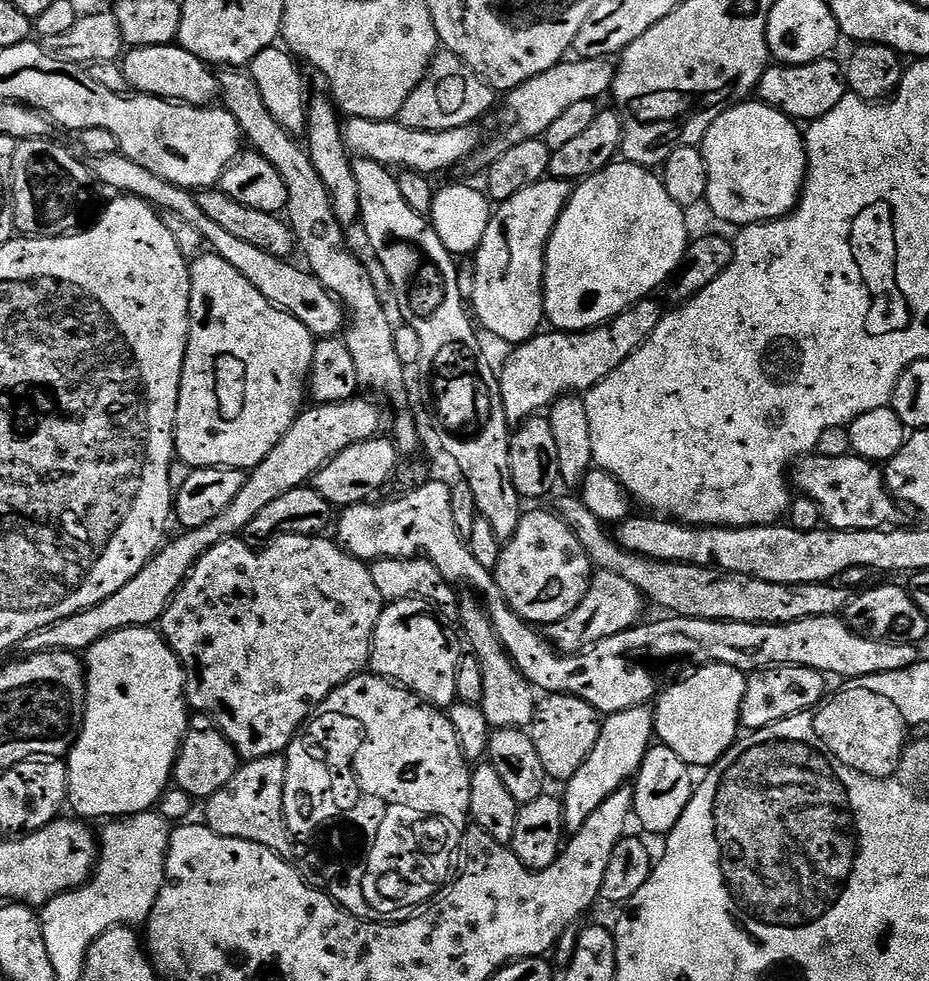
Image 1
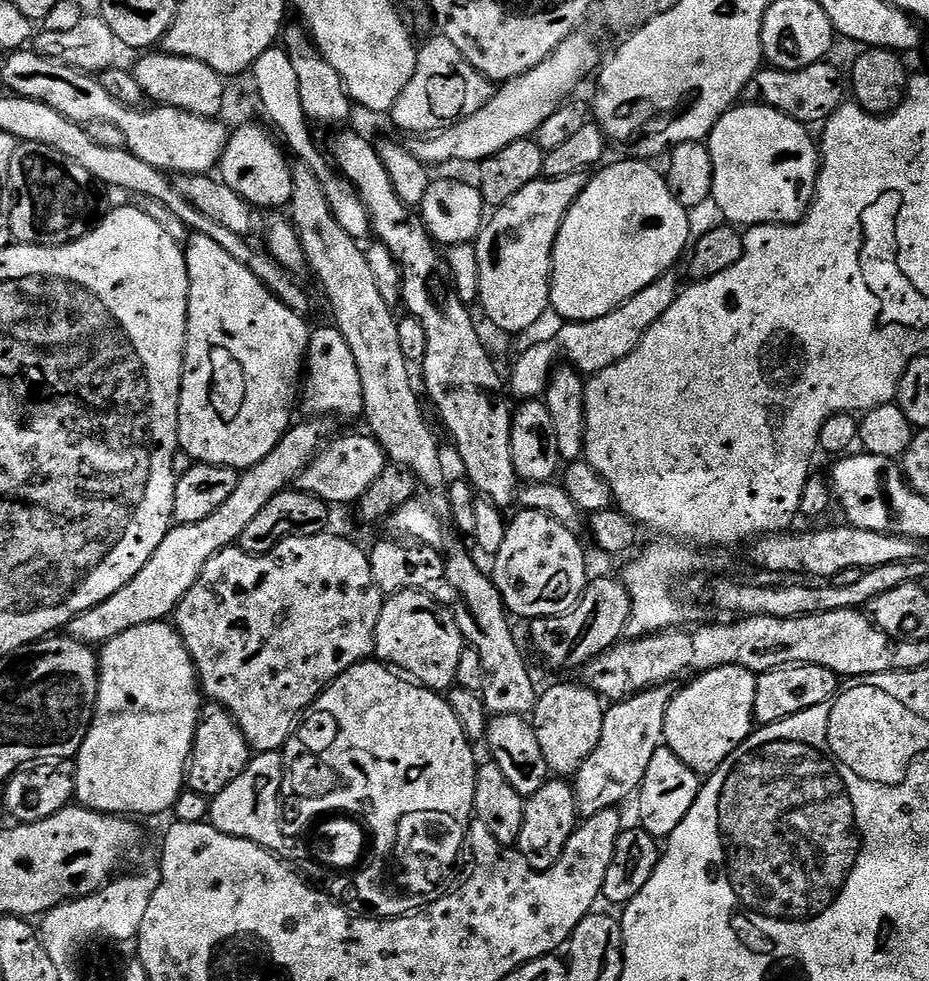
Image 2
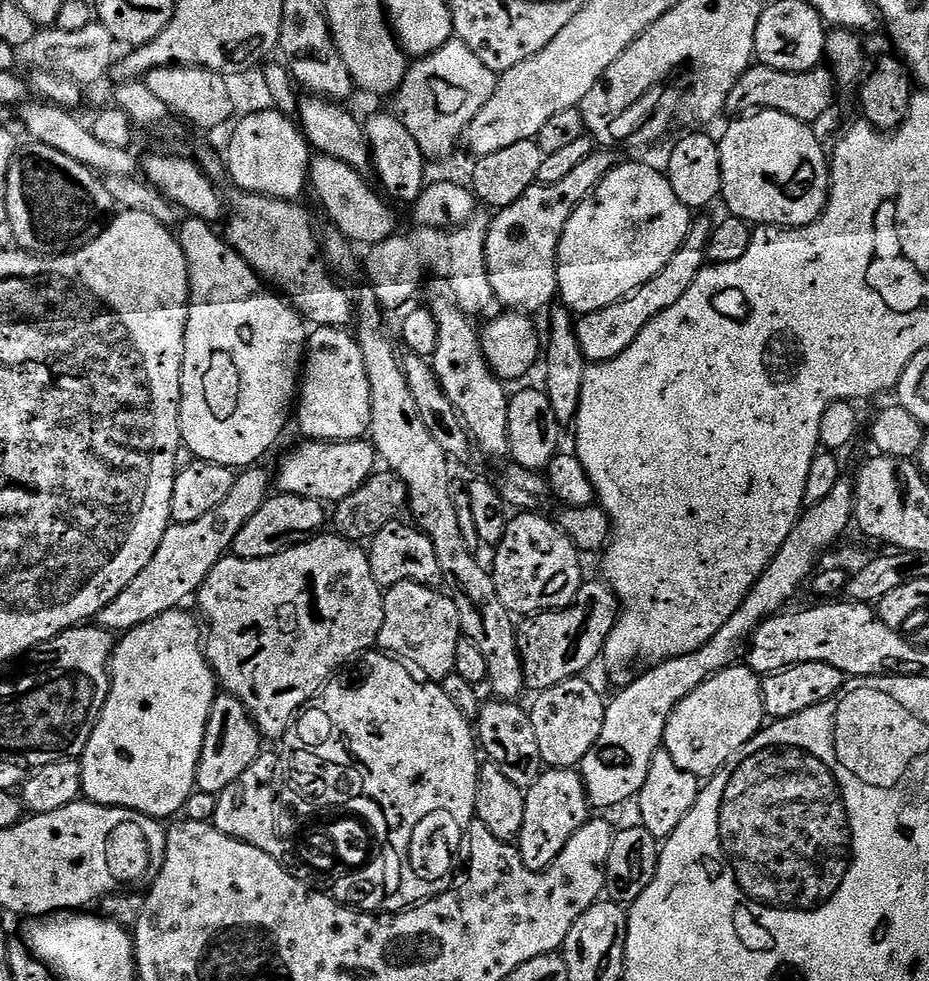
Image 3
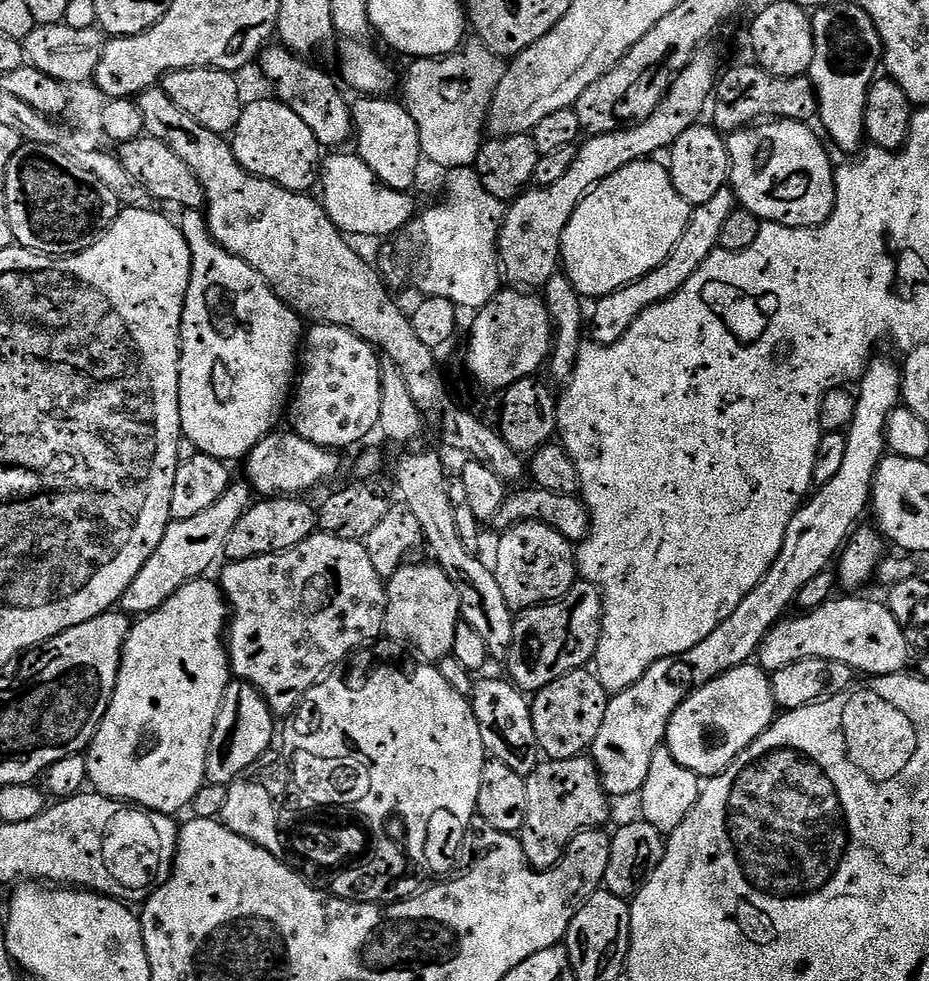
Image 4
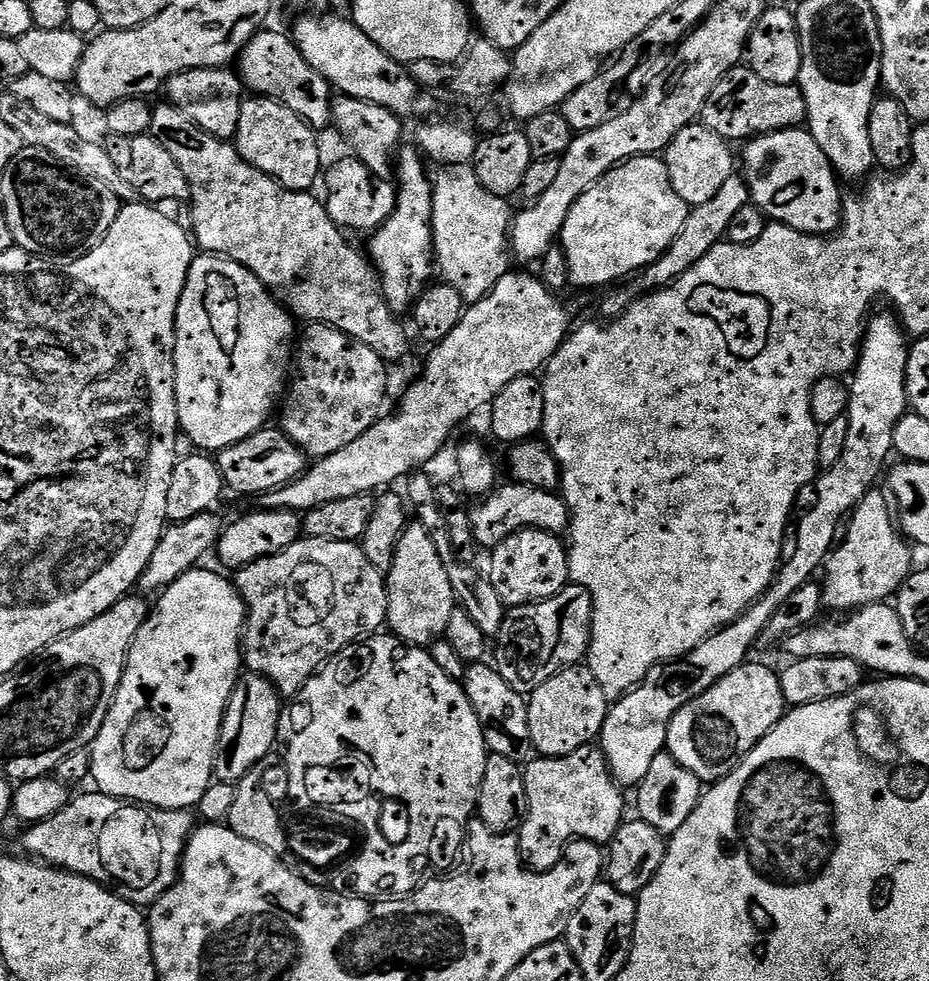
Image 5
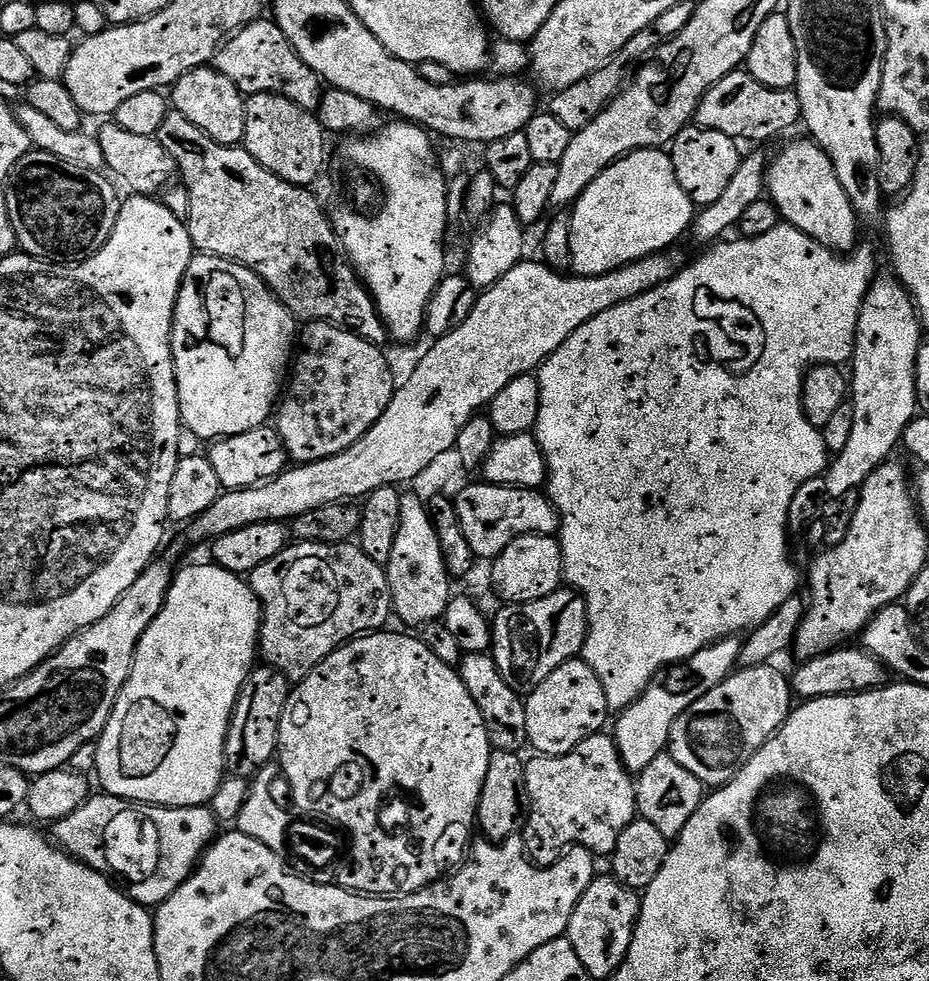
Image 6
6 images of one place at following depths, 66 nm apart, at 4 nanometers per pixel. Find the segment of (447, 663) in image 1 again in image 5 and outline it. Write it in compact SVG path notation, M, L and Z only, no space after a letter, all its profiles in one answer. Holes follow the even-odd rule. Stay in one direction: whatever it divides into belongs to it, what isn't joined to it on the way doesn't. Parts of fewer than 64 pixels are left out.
M419 522L409 523L396 547L394 562L386 573L388 586L388 618L387 627L391 635L413 646L431 646L435 640L444 636L446 626L450 622L450 614L456 611L458 601L456 591L450 582L450 574L438 554L438 546L434 546L434 538Z

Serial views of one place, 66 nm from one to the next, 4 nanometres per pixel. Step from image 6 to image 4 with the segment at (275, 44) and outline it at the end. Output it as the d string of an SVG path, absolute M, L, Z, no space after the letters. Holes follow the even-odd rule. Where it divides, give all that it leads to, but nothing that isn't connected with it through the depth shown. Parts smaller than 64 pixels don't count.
M269 46L258 57L260 68L274 89L275 99L290 106L290 110L294 110L294 114L298 114L298 118L302 118L302 122L310 126L314 138L318 138L325 149L339 149L339 144L344 144L347 140L349 143L354 136L352 109L349 101L344 101L344 96L340 93L341 85L307 62L309 61L303 55L297 55L283 46Z

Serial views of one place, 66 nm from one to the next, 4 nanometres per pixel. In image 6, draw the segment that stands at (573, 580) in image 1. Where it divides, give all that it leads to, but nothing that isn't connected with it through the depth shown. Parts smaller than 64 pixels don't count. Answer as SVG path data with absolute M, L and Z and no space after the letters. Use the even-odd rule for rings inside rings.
M519 536L491 561L492 588L504 604L525 604L554 594L565 583L564 559L556 536Z

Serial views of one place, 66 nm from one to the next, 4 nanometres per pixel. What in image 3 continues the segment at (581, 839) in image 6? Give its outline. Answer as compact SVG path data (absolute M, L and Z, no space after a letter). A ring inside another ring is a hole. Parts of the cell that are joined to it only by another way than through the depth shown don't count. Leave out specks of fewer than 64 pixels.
M548 768L524 793L526 819L518 837L522 862L530 870L542 872L556 861L570 838L590 819L584 778L576 768Z

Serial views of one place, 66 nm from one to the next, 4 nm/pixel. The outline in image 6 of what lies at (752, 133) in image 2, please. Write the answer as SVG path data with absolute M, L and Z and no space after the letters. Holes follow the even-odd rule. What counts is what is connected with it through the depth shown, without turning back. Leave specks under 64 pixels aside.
M811 139L796 140L788 144L776 157L771 157L766 173L766 192L776 209L780 212L783 223L790 224L799 232L806 233L818 243L826 245L837 254L848 254L857 247L856 224L858 217L852 209L850 198L846 198L846 190L842 190L842 182L838 182L838 174L830 162L830 158Z

